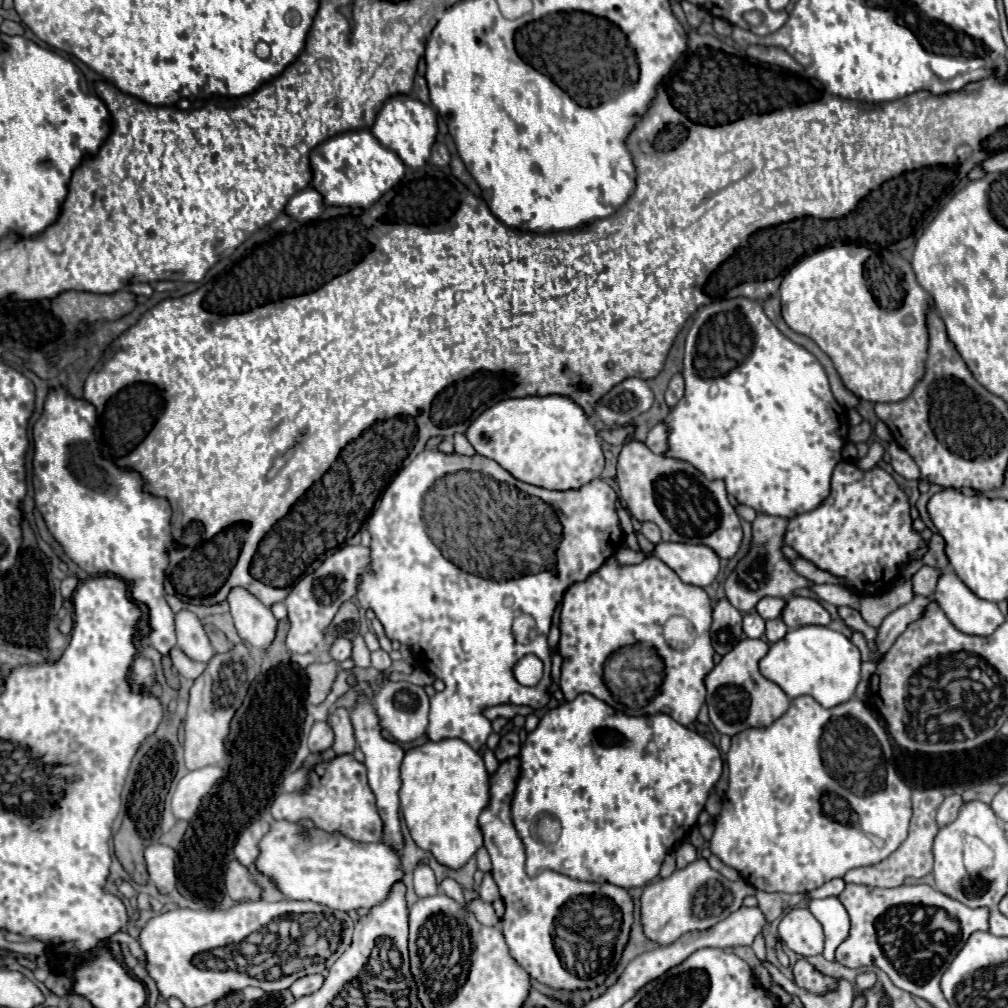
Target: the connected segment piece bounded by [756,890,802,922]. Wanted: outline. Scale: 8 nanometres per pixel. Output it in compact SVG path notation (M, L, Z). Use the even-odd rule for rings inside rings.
M756 892L758 898L758 906L760 910L766 914L768 922L774 918L782 918L788 910L792 910L796 906L796 902L802 900L802 894L784 894L784 892L776 892L776 894L768 894L768 892Z

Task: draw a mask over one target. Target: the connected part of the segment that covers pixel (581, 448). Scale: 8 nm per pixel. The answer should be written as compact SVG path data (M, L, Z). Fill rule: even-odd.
M564 396L508 398L484 410L468 428L466 438L478 454L496 460L514 478L548 490L580 488L600 478L604 454L596 428L578 404Z

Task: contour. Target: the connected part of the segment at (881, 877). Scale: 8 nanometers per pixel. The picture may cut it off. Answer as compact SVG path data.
M918 788L912 792L912 804L914 804L914 816L910 822L910 834L908 838L894 850L886 860L866 866L866 868L854 868L844 876L846 884L866 884L866 886L878 886L878 888L894 888L904 882L904 878L922 878L932 872L932 842L938 832L936 824L936 810L942 804L944 794L938 788Z

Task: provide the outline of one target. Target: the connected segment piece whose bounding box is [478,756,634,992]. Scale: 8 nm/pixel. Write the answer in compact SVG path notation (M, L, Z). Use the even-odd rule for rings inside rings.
M518 756L500 764L498 772L490 776L490 804L478 820L484 832L484 846L492 858L492 876L506 906L502 916L504 940L516 964L540 984L570 992L596 988L614 972L628 944L634 922L632 896L626 888L608 882L580 882L552 870L544 870L534 878L526 874L524 844L510 814L518 776Z

